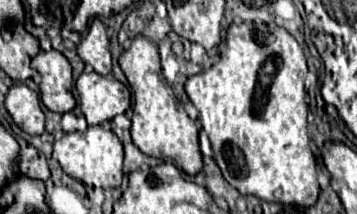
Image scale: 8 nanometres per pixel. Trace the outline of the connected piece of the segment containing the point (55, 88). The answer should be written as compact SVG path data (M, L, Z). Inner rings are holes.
M55 49L39 51L33 59L33 69L41 73L41 101L49 111L55 113L69 113L76 107L73 97L72 66L69 61Z

